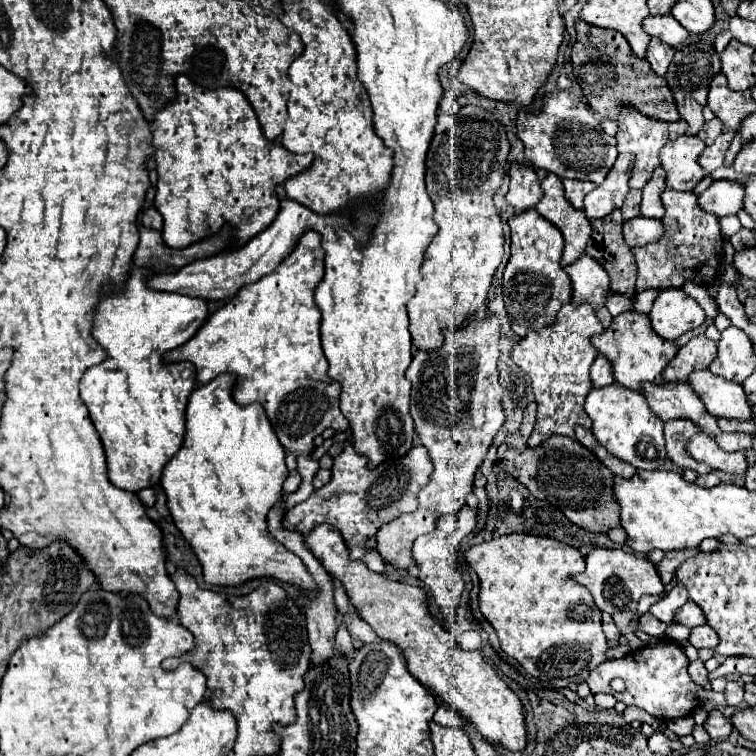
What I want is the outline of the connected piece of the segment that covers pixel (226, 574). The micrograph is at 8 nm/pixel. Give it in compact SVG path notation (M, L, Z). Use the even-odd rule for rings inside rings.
M218 375L206 385L198 385L188 399L186 409L186 435L182 449L170 459L162 473L162 487L168 497L168 509L176 527L184 539L192 545L204 579L210 585L240 587L246 581L270 577L298 587L302 593L314 591L314 579L306 571L304 563L282 543L278 543L270 531L266 531L266 515L282 499L282 483L288 477L284 463L286 451L280 445L274 429L262 407L240 407L232 399L234 387L232 375Z

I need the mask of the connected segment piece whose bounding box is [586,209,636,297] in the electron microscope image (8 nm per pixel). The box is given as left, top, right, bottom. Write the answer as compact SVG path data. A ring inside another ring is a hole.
M614 209L602 219L592 219L592 237L586 245L586 253L596 259L610 275L610 289L634 297L636 263L630 247L622 237L620 209Z

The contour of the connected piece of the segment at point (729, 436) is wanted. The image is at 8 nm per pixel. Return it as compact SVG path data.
M720 433L716 437L716 443L724 451L744 451L752 445L752 437L744 435L744 433Z

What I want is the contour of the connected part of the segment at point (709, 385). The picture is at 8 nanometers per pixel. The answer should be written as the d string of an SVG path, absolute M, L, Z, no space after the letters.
M702 369L690 373L688 385L704 401L706 411L714 417L726 419L752 419L752 405L746 399L742 385L716 377L712 371Z

